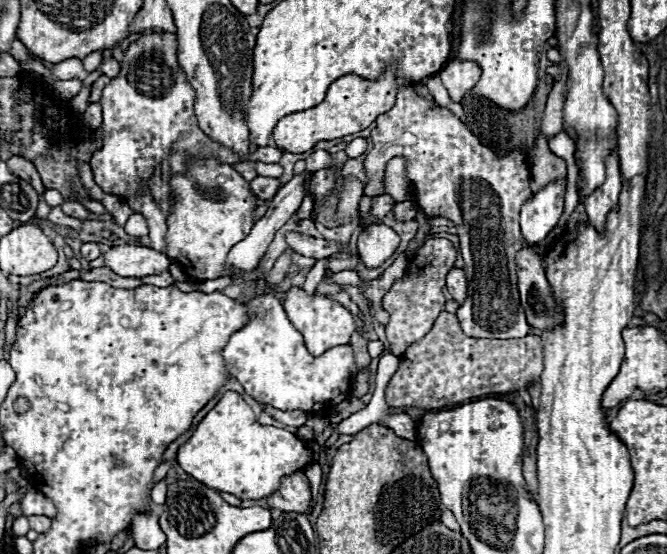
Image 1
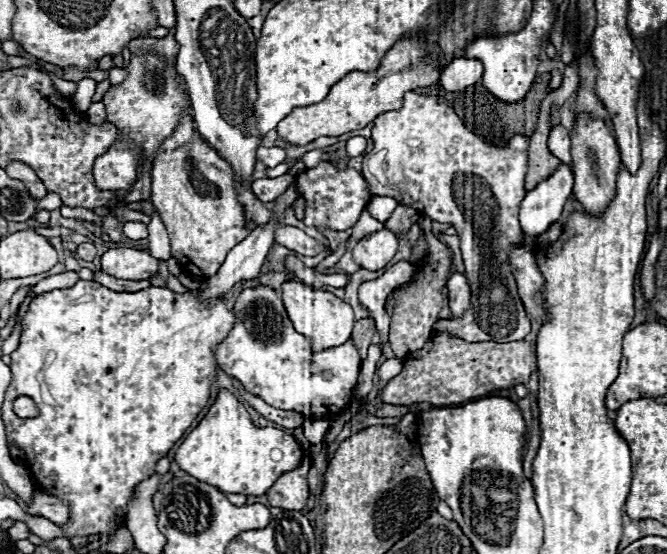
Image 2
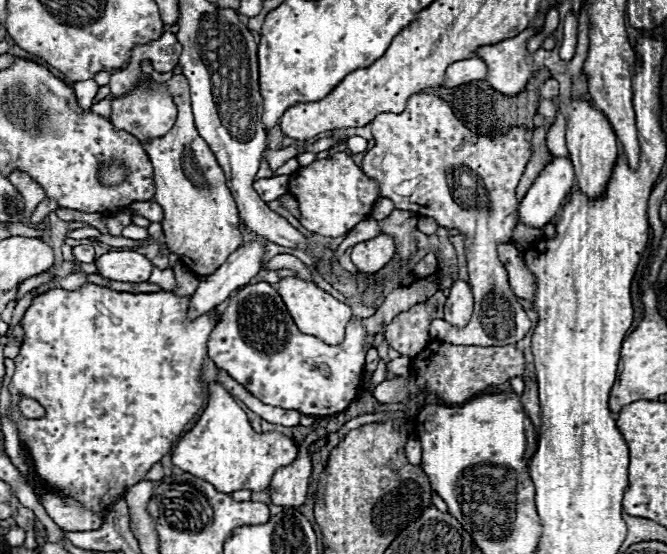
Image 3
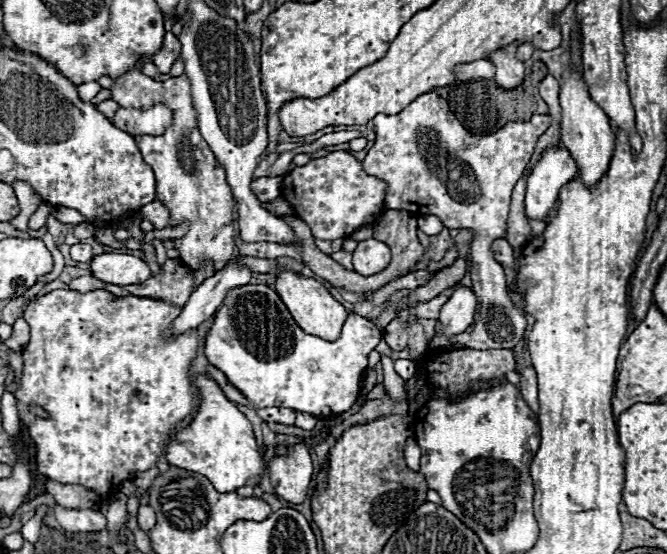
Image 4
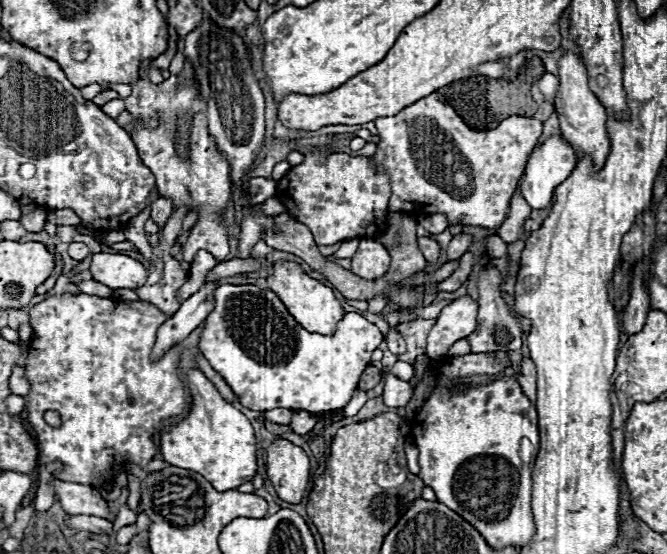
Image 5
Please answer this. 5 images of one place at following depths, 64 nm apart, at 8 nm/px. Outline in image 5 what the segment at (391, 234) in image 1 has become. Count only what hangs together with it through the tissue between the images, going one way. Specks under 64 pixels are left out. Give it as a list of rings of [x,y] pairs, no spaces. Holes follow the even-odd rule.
[[[360,240],[358,252],[352,256],[352,274],[362,280],[378,280],[390,268],[390,256],[380,242]]]

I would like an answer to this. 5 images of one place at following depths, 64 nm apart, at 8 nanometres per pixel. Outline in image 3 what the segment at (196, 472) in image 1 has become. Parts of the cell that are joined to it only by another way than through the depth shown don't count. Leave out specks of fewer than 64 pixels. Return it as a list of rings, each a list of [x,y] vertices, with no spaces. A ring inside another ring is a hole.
[[[208,382],[208,406],[196,426],[184,432],[172,446],[172,464],[198,478],[208,480],[216,490],[232,494],[236,490],[264,490],[276,468],[290,464],[298,454],[298,446],[279,432],[256,434],[246,412],[218,384]]]

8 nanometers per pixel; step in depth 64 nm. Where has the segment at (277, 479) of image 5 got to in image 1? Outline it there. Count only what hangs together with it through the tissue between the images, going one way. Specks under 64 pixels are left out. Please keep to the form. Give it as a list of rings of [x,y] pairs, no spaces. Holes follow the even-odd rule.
[[[296,472],[290,476],[284,476],[280,482],[280,488],[268,496],[268,506],[282,510],[282,512],[298,512],[304,514],[310,504],[310,484],[304,472]]]

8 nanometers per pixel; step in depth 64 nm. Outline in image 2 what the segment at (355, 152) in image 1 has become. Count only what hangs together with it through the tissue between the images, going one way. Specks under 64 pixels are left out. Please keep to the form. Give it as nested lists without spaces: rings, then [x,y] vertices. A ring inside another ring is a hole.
[[[354,136],[346,142],[348,156],[360,156],[364,150],[366,150],[366,138],[362,138],[362,136]]]

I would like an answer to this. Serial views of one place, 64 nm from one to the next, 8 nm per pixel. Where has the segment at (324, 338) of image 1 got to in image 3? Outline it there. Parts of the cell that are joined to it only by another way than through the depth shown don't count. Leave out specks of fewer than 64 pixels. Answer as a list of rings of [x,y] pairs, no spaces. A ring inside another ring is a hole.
[[[296,276],[282,278],[278,282],[278,292],[280,292],[290,316],[294,318],[296,326],[304,334],[312,334],[312,336],[324,340],[326,344],[340,344],[344,340],[346,324],[352,318],[350,306],[346,306],[344,302],[338,302],[334,296],[330,296],[326,290],[318,288],[314,282],[306,282],[306,280],[296,278]]]

